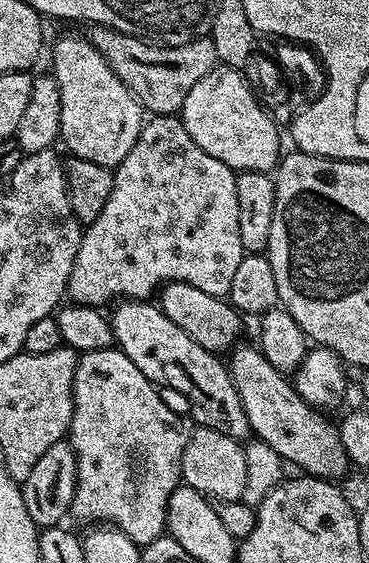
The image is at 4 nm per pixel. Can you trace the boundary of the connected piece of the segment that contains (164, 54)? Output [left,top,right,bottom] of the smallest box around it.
[88,26,218,115]

